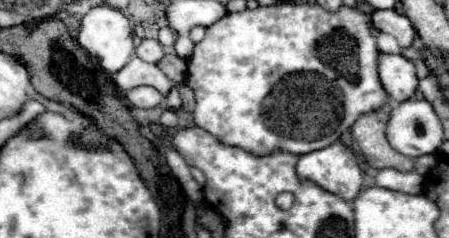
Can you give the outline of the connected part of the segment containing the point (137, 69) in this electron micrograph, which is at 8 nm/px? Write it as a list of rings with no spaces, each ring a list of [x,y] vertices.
[[[133,57],[121,71],[113,75],[113,79],[123,91],[131,91],[133,87],[139,87],[139,85],[151,85],[159,89],[163,95],[167,95],[169,89],[175,85],[165,77],[165,73],[157,65],[147,63],[139,57]]]

